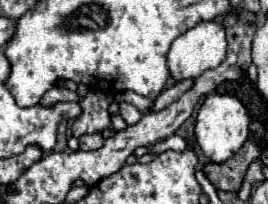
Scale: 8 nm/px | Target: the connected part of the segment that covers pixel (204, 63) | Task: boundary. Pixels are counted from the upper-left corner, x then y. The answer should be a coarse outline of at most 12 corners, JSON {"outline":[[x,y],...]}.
{"outline":[[205,20],[171,44],[179,82],[225,60],[225,26]]}

